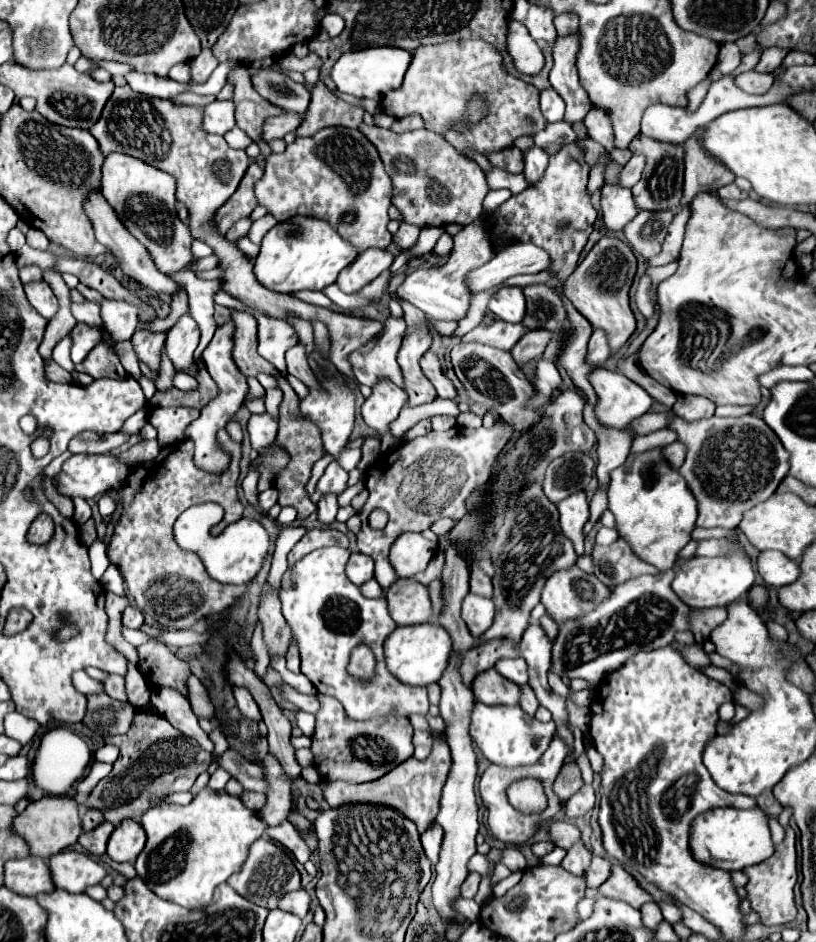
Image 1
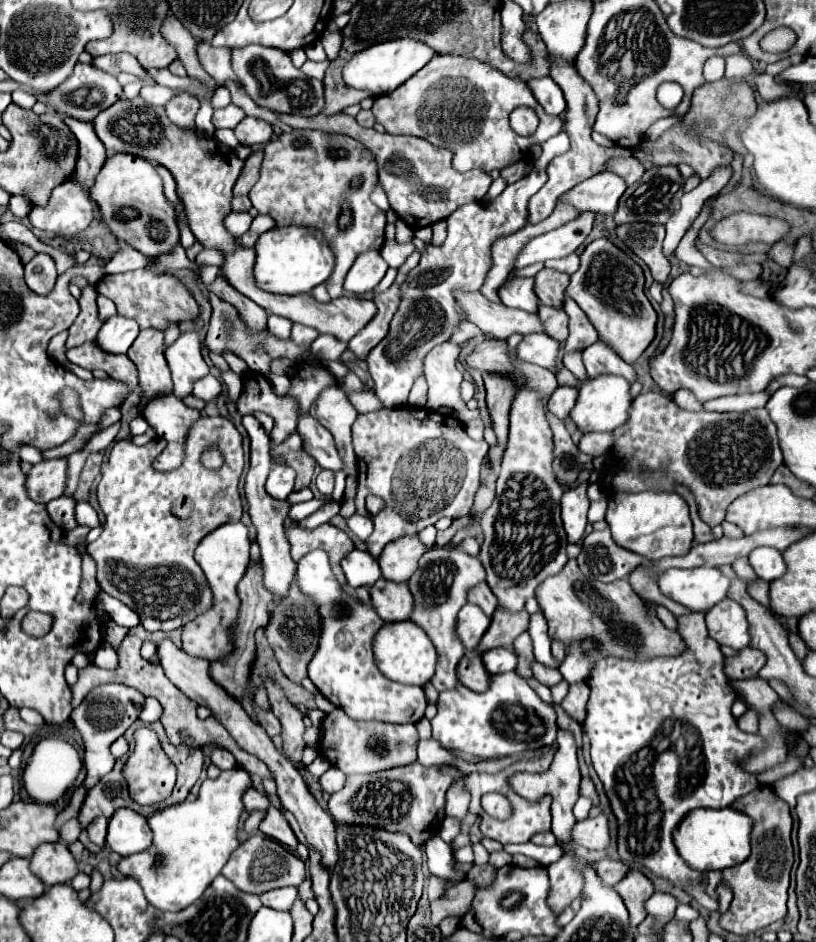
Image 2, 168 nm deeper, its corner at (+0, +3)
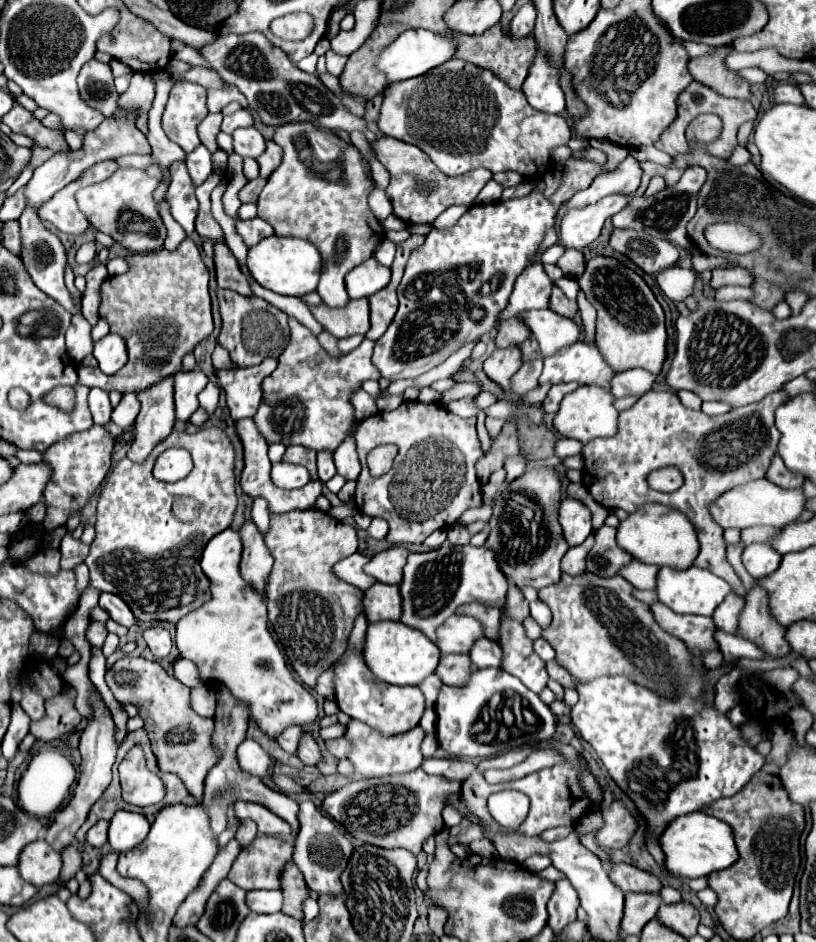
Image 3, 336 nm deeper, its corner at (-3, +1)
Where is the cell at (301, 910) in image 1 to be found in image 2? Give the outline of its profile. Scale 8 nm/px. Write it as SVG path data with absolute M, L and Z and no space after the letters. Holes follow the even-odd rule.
M277 888L269 890L259 896L263 906L269 906L273 910L289 910L293 902L297 900L297 888Z

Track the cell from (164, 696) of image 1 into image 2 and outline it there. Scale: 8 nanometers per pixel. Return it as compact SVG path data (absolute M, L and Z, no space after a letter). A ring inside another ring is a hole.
M211 746L211 762L213 762L219 770L229 770L229 768L237 766L235 758L233 758L227 750L217 748L217 746Z

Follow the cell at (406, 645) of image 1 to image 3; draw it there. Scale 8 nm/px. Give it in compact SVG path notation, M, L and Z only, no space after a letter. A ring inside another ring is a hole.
M392 620L368 626L362 652L364 652L364 662L368 664L368 668L376 678L398 686L420 684L426 676L430 676L436 670L440 660L440 650L432 640L428 640L420 630Z

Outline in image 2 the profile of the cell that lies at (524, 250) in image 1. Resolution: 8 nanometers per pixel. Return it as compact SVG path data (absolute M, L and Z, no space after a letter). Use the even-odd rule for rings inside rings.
M583 212L577 220L529 240L521 248L513 268L519 270L535 262L545 262L545 260L563 258L563 256L573 254L585 242L587 234L591 232L593 220L595 220L593 212Z

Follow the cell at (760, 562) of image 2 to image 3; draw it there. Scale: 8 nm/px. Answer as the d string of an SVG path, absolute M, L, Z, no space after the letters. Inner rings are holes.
M750 544L742 552L742 564L752 578L764 578L778 570L782 554L776 552L770 544Z

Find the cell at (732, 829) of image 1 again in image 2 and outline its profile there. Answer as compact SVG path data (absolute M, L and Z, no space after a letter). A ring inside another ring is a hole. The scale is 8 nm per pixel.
M697 808L685 816L681 826L673 832L675 846L679 856L699 872L709 870L725 870L745 862L751 854L751 832L753 820L747 814L741 814L733 808Z

